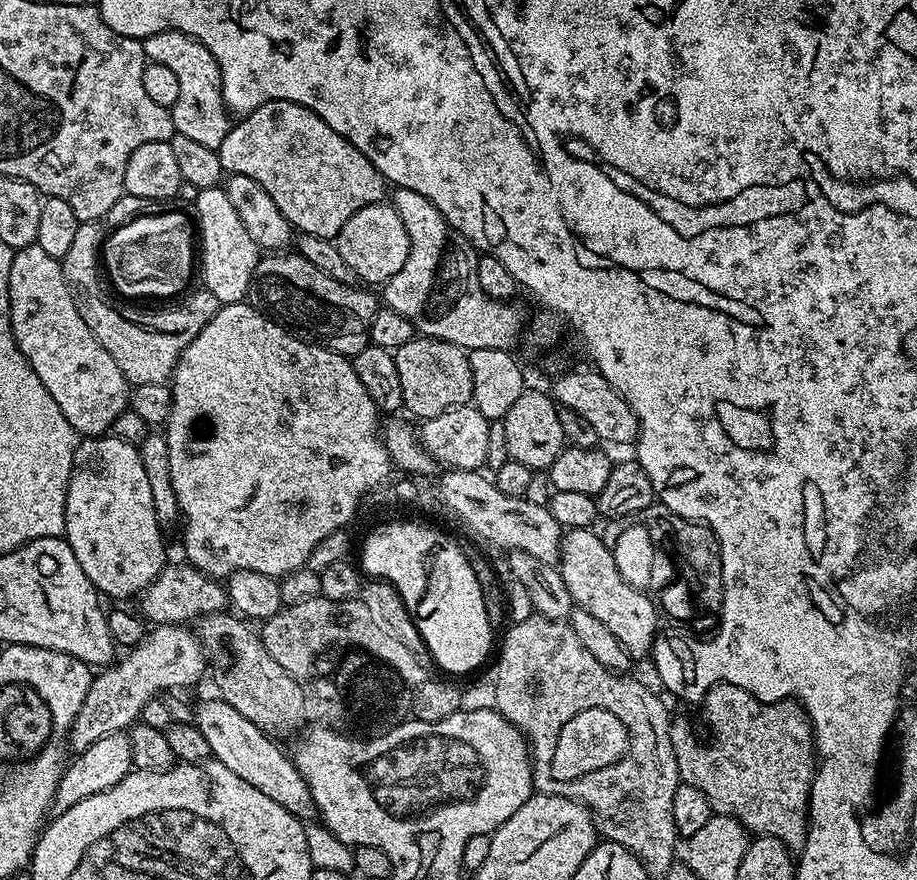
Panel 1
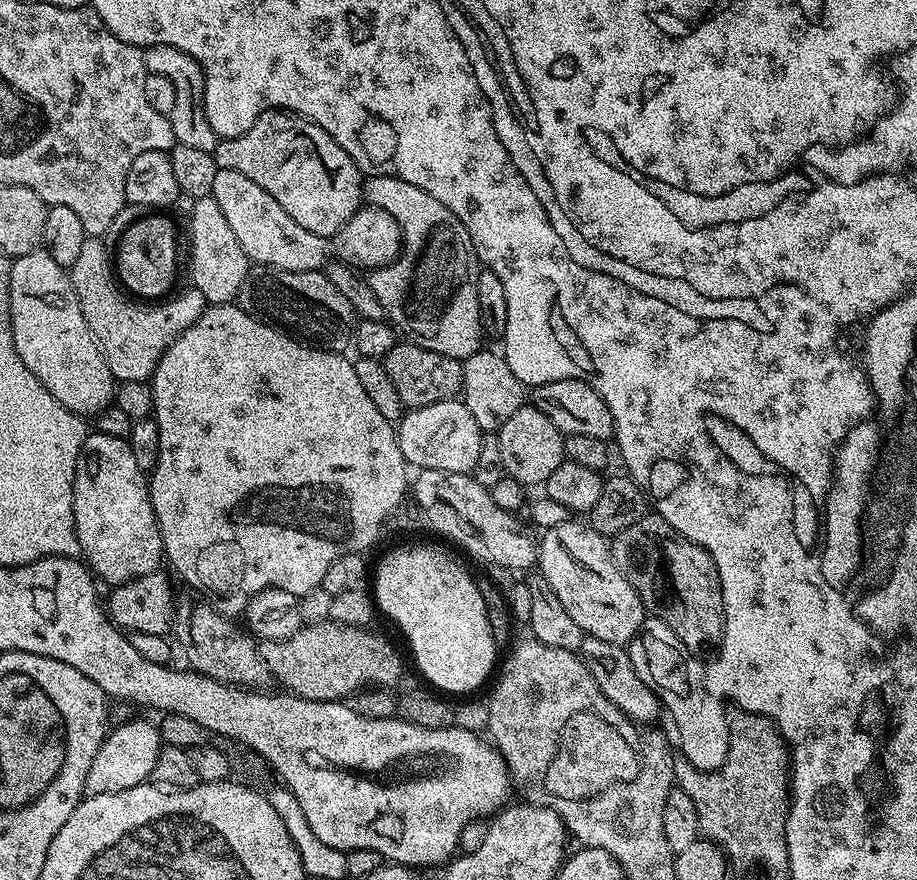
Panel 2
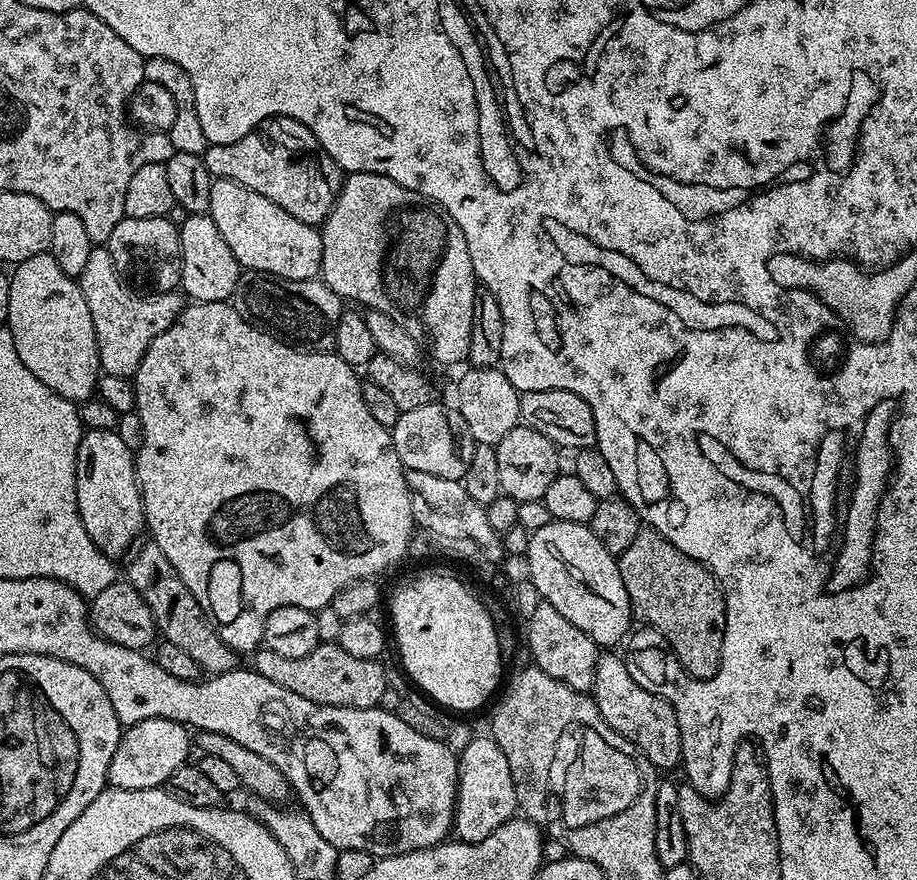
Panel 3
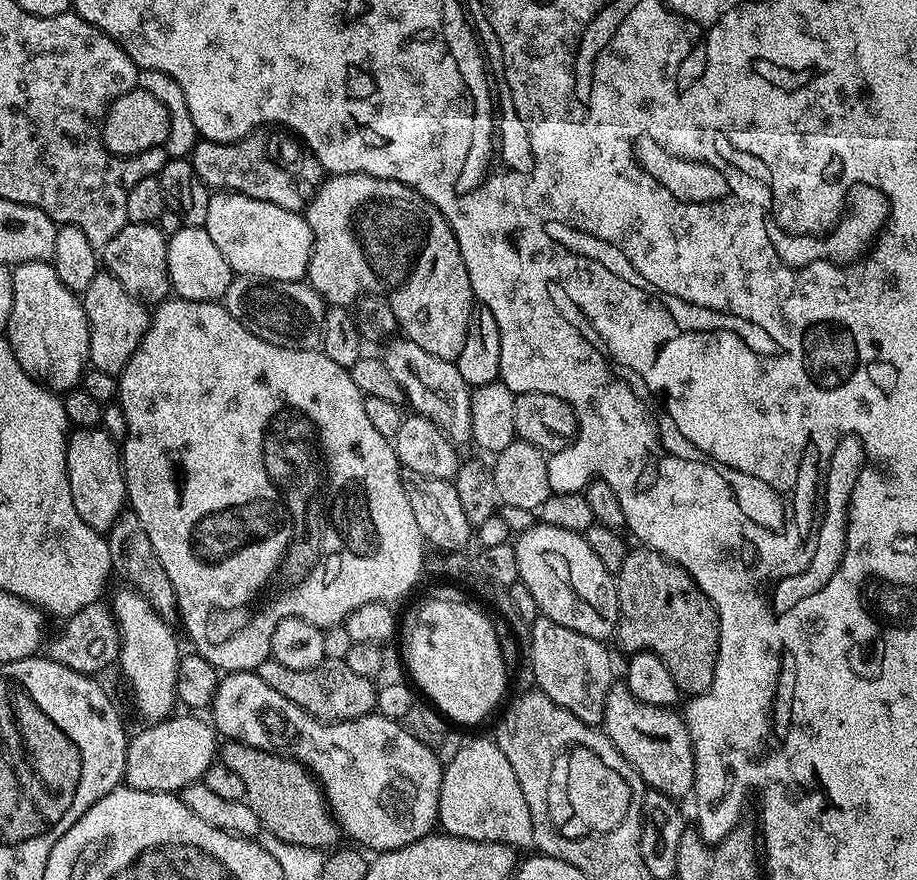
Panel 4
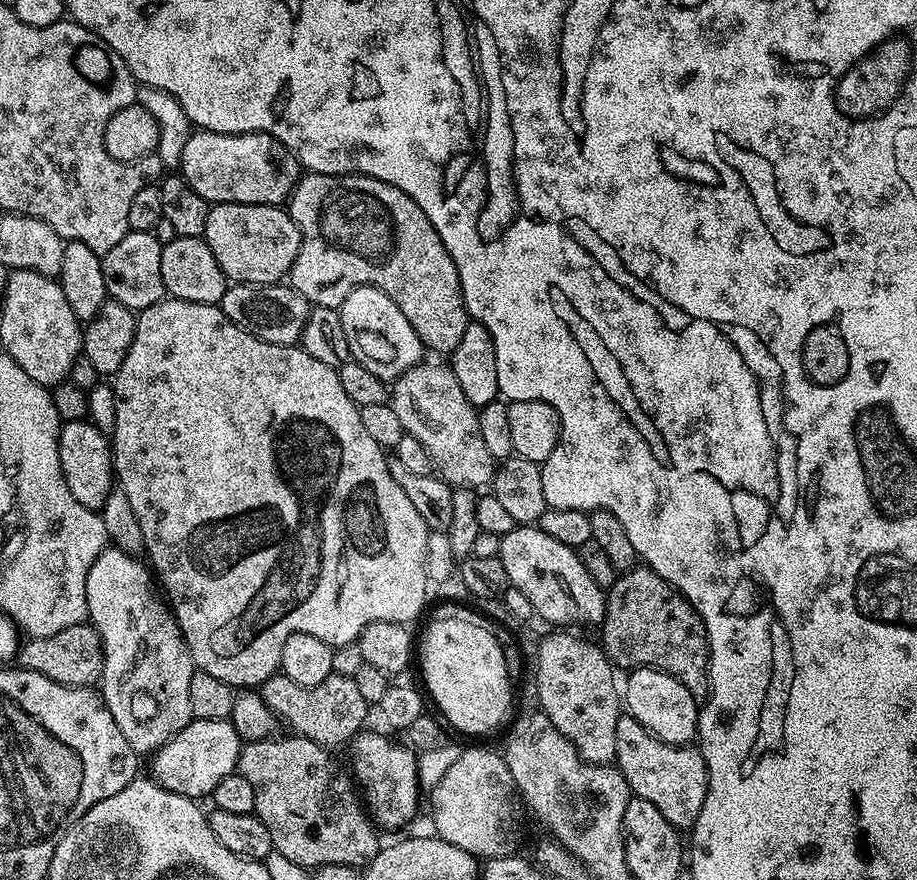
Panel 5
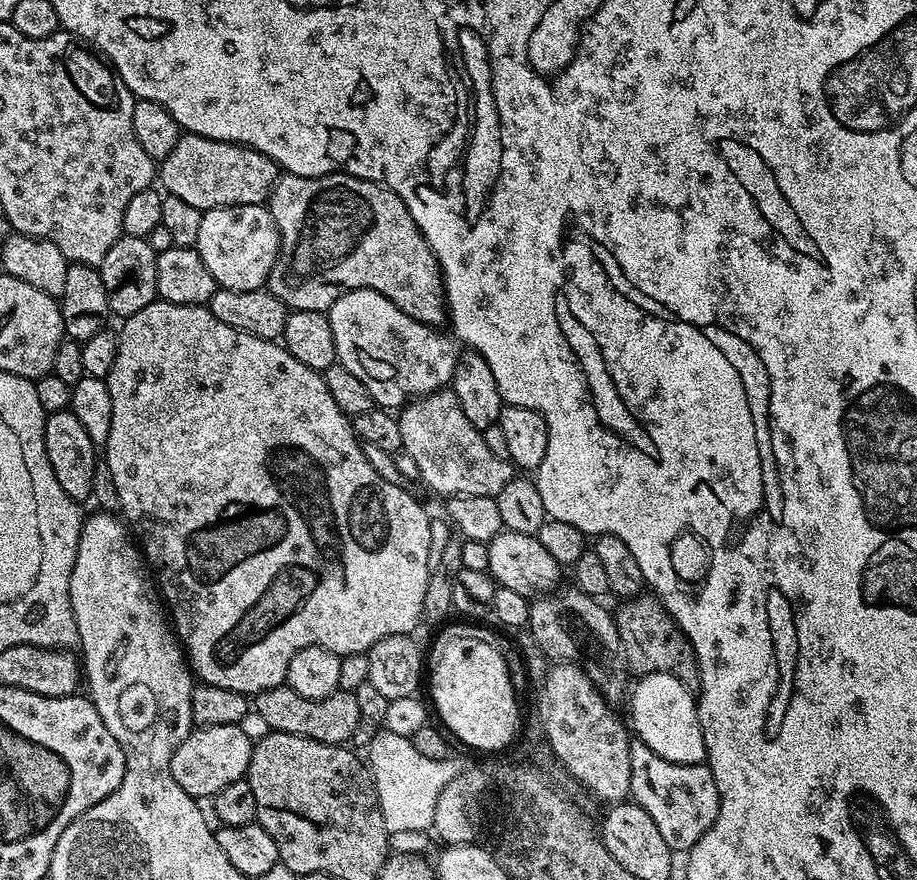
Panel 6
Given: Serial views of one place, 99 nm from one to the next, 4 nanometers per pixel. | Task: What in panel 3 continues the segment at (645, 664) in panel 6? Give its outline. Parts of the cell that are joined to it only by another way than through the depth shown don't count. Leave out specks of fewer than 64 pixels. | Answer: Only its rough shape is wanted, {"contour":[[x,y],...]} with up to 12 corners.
{"contour":[[662,534],[618,563],[633,617],[690,675],[722,666],[724,591]]}

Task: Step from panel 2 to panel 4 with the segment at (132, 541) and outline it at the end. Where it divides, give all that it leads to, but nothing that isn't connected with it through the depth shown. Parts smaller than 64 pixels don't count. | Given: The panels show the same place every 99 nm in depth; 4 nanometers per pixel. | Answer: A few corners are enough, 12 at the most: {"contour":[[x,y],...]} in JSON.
{"contour":[[103,427],[69,431],[78,518],[107,533],[128,503],[124,461]]}

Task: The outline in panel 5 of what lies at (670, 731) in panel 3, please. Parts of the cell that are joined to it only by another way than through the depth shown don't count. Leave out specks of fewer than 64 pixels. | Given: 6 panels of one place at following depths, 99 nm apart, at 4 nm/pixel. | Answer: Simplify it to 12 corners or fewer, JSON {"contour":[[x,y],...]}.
{"contour":[[618,718],[614,764],[629,793],[691,829],[706,802],[699,747]]}

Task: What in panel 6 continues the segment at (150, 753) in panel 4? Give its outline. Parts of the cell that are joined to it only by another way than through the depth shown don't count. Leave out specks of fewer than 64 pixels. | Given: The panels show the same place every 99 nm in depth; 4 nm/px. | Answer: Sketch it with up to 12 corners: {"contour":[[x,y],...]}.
{"contour":[[240,724],[193,727],[170,762],[186,794],[245,779],[254,740]]}

